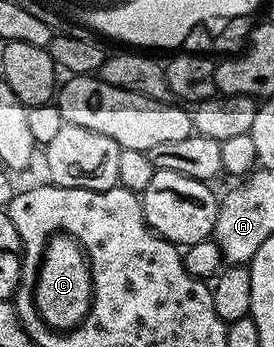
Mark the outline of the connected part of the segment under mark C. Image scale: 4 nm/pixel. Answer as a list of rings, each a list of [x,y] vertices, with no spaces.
[[[56,234],[51,237],[43,261],[39,267],[35,283],[35,301],[33,307],[48,328],[55,331],[70,331],[87,317],[91,309],[92,287],[91,266],[86,253],[79,242],[67,234]]]

